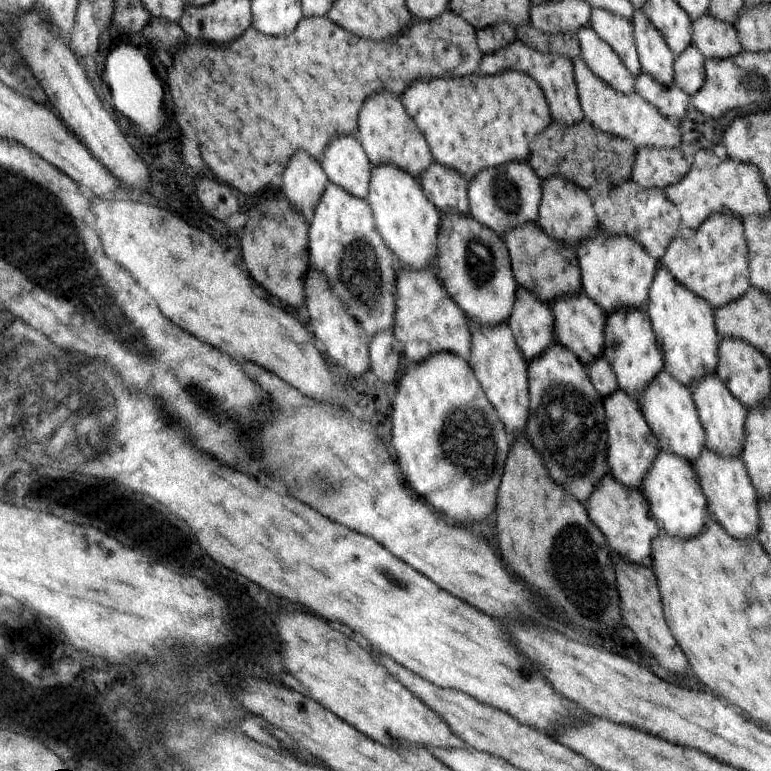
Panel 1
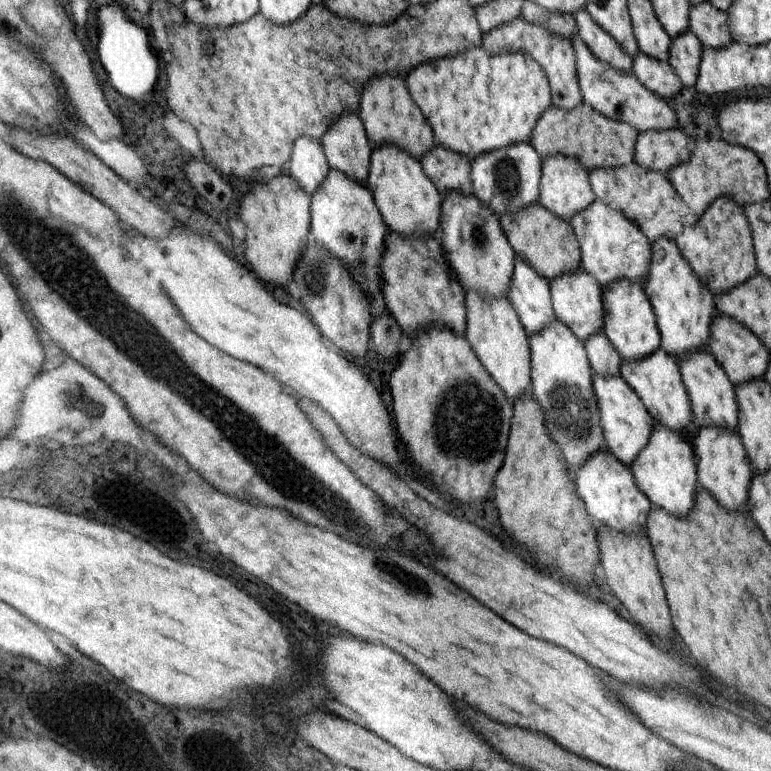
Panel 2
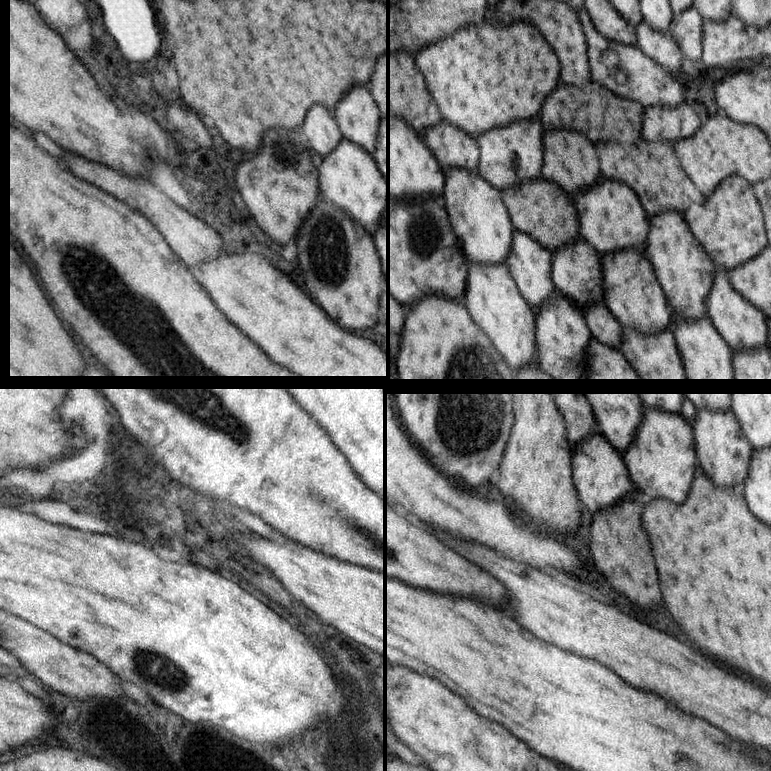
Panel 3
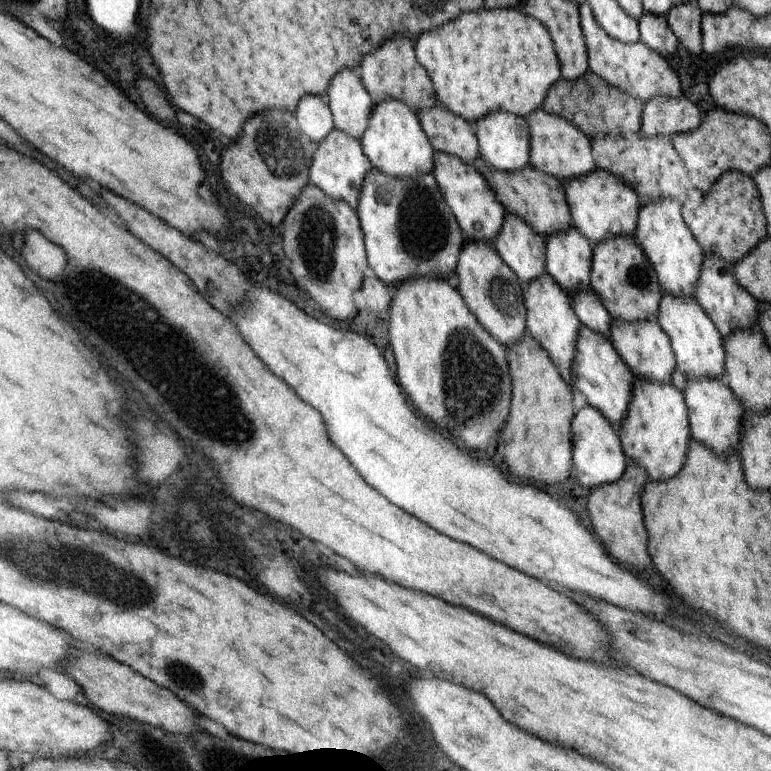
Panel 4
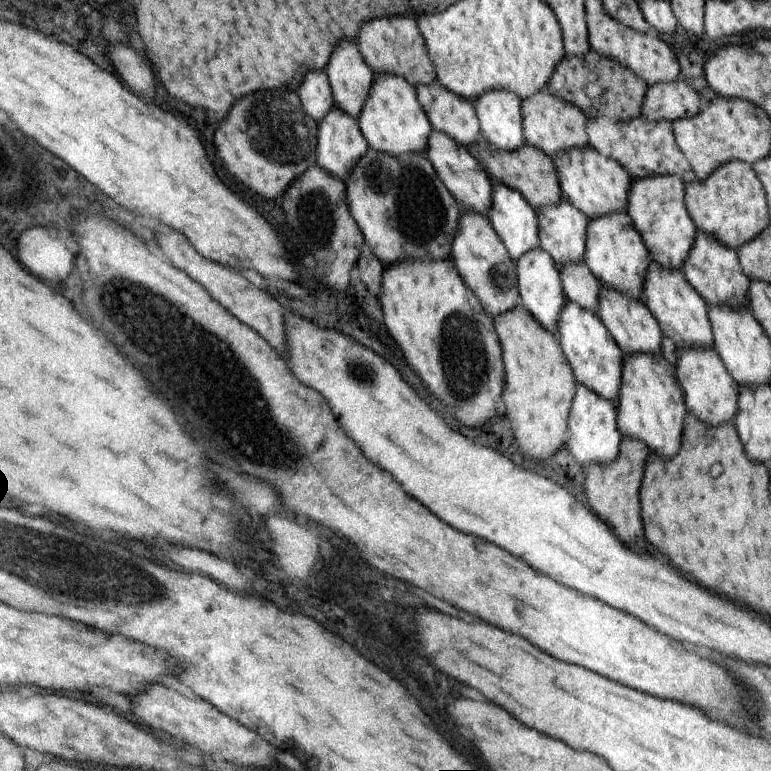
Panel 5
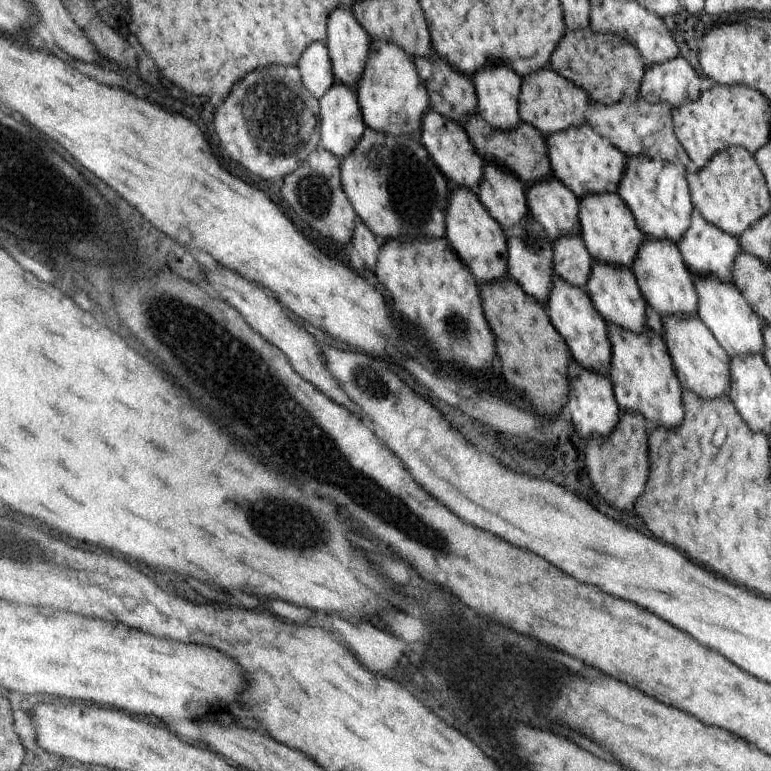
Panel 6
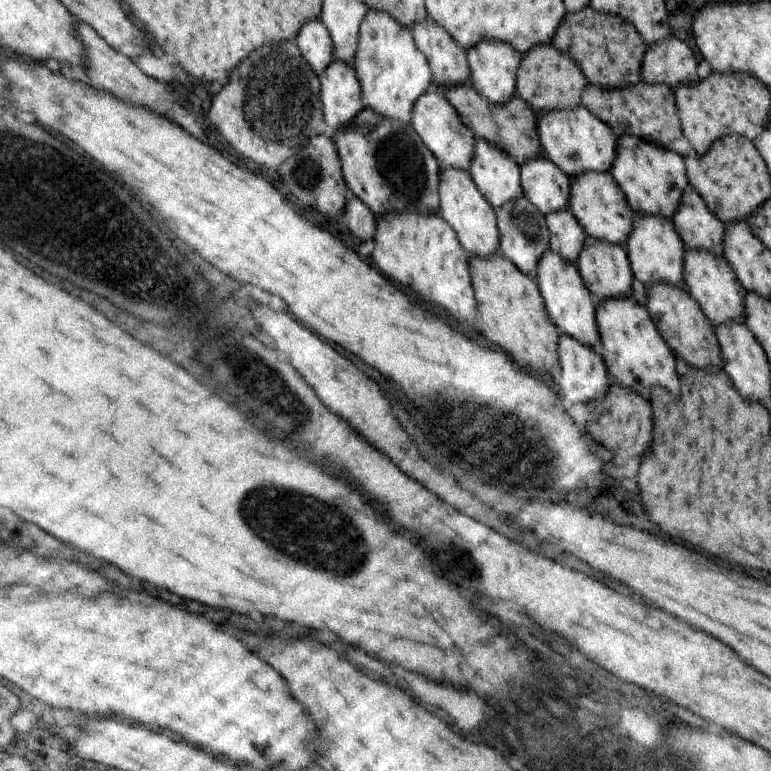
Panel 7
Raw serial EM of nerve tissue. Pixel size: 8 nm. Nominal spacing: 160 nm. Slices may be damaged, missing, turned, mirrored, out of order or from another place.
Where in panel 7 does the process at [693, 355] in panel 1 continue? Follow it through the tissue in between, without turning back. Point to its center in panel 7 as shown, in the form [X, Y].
[654, 179]

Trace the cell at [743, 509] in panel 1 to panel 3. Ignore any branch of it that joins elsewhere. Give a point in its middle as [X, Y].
[725, 453]

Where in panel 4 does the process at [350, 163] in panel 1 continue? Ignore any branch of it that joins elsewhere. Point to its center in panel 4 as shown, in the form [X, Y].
[350, 104]

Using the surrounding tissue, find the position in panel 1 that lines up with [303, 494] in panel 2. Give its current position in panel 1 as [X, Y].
[303, 494]

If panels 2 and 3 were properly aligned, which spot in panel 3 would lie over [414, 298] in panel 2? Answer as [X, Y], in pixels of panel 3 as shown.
[418, 291]

